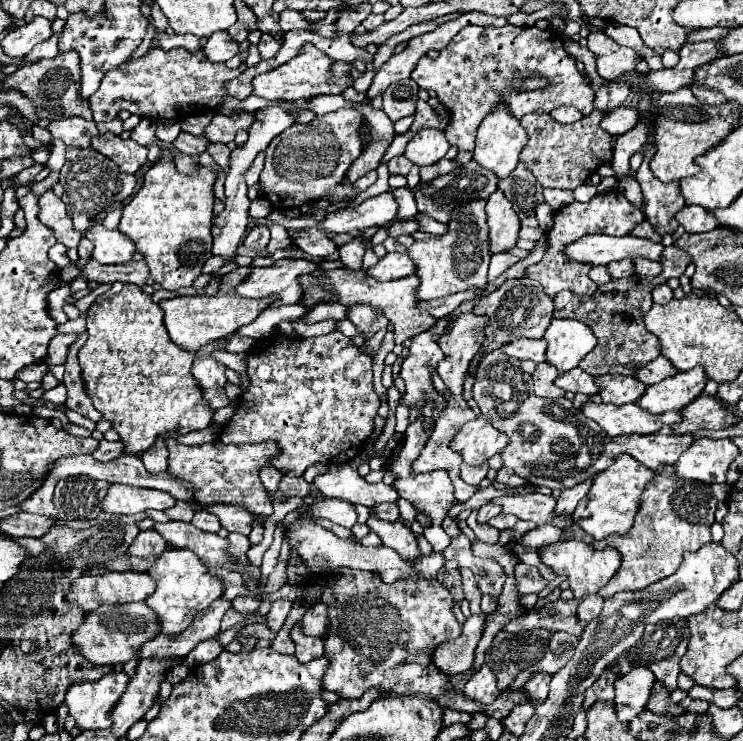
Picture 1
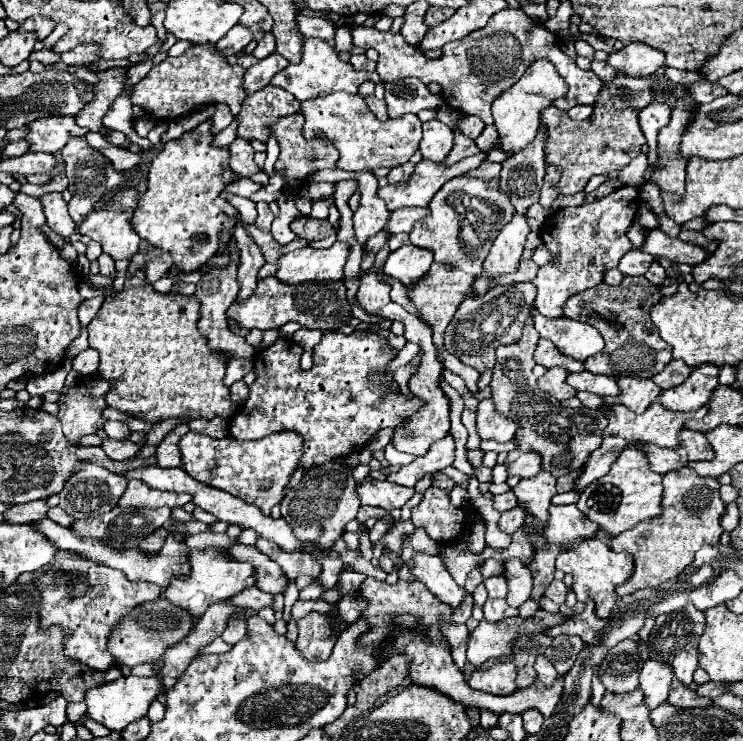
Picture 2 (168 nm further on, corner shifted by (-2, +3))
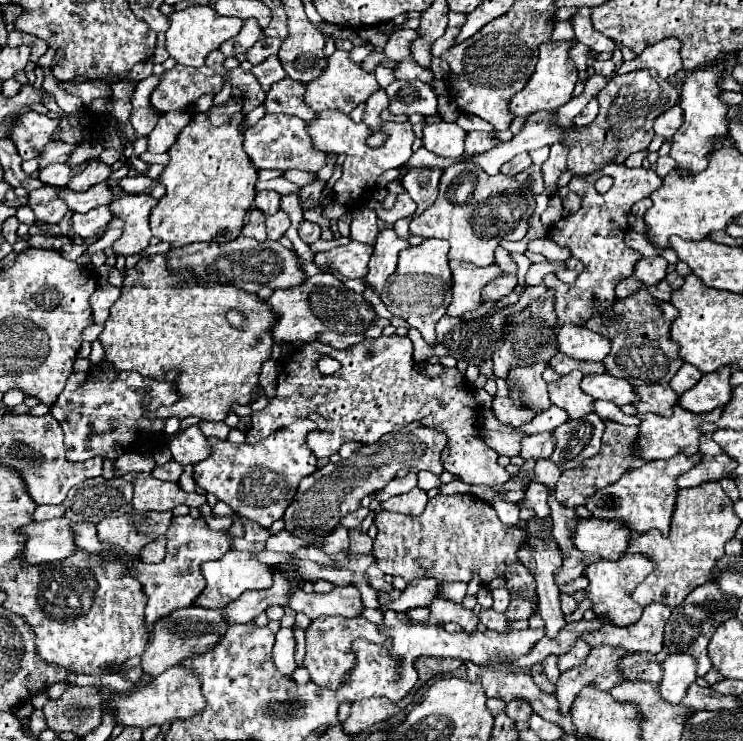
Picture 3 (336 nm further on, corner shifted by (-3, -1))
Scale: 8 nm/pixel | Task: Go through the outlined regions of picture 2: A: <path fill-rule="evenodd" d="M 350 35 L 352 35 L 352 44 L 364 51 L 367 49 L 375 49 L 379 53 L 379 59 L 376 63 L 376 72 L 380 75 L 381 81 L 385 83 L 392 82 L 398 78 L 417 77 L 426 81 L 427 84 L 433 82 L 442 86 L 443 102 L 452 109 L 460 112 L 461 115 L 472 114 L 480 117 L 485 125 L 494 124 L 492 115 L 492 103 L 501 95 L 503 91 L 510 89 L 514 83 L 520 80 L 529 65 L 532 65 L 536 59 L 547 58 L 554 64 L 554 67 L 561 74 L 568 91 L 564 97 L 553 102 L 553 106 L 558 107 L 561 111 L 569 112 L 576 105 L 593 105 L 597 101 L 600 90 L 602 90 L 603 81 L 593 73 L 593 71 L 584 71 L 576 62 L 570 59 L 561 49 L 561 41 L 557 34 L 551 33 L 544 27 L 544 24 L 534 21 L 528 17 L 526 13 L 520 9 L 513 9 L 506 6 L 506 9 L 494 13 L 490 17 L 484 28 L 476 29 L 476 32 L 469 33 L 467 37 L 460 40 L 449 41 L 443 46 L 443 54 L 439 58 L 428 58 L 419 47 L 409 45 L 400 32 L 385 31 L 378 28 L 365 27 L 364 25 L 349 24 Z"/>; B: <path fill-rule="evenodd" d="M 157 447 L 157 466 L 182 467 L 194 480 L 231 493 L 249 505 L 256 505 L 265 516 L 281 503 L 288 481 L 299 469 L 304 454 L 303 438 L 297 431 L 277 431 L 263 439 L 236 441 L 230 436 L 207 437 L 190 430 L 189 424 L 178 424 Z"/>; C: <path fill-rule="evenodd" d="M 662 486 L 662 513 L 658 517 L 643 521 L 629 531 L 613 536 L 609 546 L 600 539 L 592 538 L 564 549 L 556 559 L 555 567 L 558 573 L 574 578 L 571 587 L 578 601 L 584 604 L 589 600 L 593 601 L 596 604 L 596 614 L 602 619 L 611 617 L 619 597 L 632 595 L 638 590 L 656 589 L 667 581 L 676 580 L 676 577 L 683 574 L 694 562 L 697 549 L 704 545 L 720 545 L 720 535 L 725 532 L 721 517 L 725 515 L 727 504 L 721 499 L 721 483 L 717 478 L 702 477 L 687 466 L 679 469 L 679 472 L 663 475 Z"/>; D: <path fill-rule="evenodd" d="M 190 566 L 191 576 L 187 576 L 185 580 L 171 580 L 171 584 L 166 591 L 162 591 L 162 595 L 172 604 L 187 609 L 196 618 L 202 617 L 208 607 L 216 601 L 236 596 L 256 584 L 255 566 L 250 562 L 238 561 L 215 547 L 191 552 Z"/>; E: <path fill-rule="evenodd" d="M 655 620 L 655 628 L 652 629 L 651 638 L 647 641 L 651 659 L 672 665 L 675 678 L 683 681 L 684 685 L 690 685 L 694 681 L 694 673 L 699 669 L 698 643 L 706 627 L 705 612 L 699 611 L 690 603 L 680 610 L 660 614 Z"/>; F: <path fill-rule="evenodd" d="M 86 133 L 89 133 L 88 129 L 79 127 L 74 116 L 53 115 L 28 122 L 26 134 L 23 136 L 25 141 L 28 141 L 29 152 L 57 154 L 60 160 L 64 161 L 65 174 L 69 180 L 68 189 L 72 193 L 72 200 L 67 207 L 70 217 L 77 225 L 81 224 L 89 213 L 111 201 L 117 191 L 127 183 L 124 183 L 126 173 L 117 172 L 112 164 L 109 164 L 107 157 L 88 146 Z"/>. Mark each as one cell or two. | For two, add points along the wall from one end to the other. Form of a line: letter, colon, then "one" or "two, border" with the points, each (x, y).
A: one
B: two, border (191, 430), (179, 440), (178, 448), (181, 466)
C: two, border (609, 545), (613, 550), (626, 551), (634, 564), (633, 572), (616, 590), (619, 596)
D: one
E: one
F: two, border (84, 137), (76, 136), (71, 138), (58, 151), (58, 154)

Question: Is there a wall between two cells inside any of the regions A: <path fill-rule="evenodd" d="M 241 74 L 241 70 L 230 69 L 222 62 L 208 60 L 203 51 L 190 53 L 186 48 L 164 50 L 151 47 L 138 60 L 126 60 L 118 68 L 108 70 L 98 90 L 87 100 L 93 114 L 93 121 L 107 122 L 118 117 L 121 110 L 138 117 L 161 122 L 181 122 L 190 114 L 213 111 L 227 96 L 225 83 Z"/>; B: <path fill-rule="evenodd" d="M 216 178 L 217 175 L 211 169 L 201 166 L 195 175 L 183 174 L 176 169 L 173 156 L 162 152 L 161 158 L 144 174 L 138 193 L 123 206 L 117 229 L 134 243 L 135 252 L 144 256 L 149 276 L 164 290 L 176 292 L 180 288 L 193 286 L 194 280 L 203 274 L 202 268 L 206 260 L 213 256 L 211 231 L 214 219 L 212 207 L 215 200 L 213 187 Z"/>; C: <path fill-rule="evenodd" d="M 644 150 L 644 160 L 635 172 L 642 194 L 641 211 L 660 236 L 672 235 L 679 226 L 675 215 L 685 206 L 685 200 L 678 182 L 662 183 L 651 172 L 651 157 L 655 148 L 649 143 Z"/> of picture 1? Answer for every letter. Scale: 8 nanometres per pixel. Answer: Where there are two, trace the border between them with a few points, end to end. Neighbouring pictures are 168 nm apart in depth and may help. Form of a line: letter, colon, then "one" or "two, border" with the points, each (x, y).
A: one
B: one
C: one

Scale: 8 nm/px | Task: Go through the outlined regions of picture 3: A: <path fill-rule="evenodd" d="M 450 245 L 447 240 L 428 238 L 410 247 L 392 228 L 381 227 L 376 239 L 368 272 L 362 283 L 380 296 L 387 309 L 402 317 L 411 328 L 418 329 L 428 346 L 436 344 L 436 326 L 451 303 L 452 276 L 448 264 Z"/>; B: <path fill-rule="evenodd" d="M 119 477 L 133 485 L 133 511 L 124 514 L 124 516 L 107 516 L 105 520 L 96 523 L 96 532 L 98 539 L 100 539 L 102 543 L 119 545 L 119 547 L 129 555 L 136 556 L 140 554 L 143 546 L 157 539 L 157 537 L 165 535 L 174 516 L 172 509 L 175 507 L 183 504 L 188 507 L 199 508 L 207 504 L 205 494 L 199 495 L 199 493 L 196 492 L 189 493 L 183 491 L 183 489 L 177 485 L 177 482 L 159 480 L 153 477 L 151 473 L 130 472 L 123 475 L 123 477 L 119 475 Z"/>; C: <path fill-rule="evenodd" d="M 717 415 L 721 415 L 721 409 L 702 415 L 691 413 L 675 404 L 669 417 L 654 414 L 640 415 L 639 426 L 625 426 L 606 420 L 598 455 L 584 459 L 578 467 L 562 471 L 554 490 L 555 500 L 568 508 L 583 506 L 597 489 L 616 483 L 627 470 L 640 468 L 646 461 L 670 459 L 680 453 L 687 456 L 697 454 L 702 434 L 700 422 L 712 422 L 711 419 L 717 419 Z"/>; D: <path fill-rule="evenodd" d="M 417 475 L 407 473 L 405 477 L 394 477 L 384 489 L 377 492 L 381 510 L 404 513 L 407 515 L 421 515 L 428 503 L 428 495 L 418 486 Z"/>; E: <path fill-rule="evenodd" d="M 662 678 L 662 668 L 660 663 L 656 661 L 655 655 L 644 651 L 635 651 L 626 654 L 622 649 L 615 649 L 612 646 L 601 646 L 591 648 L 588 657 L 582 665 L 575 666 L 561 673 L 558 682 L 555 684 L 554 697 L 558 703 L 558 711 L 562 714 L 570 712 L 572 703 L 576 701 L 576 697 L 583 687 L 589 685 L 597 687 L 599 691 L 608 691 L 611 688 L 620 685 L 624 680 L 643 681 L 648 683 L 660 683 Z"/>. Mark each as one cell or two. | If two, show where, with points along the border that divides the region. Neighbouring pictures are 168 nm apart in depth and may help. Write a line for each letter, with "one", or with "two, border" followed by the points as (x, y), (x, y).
A: two, border (409, 247), (404, 248), (397, 255), (396, 268), (388, 277), (381, 295)
B: two, border (133, 511), (135, 509), (138, 511), (171, 511)
C: two, border (638, 426), (637, 436), (631, 446), (631, 454), (635, 457), (641, 457), (645, 461)
D: two, border (416, 486), (400, 494), (394, 494), (381, 502)
E: two, border (626, 654), (618, 660), (618, 667), (624, 679)

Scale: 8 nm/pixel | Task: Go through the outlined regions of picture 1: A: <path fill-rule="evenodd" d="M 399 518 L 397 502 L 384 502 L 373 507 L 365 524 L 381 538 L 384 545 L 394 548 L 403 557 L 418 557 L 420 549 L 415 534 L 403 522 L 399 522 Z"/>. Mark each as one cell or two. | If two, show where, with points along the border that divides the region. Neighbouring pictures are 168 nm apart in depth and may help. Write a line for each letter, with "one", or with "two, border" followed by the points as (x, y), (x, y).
A: two, border (372, 512), (374, 511), (384, 519), (397, 521)

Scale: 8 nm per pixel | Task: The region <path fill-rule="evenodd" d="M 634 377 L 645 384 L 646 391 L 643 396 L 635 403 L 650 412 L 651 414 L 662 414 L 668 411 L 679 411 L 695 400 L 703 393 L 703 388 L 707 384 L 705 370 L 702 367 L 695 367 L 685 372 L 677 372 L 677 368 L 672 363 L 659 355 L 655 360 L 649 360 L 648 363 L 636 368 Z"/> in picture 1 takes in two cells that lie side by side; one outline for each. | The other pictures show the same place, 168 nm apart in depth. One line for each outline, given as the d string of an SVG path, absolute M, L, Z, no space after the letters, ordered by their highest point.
M659 355L655 360L649 360L648 363L640 366L640 368L636 368L634 377L645 386L650 386L660 383L661 380L674 376L676 373L677 368L674 368L665 356Z
M695 367L647 386L643 396L635 403L651 414L679 411L700 396L706 384L705 370Z

